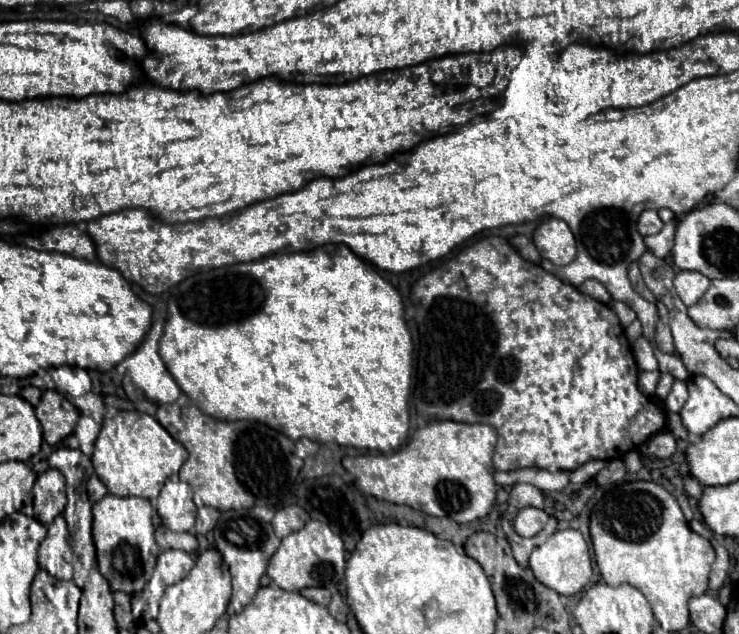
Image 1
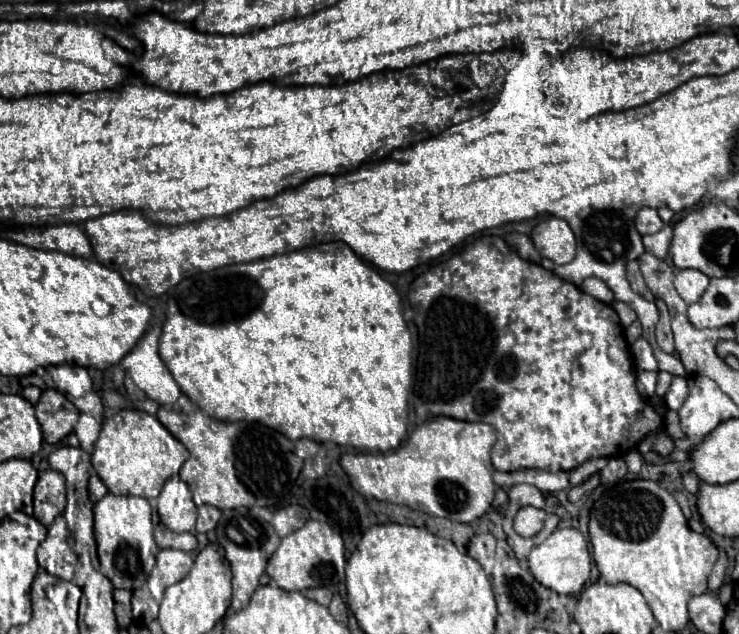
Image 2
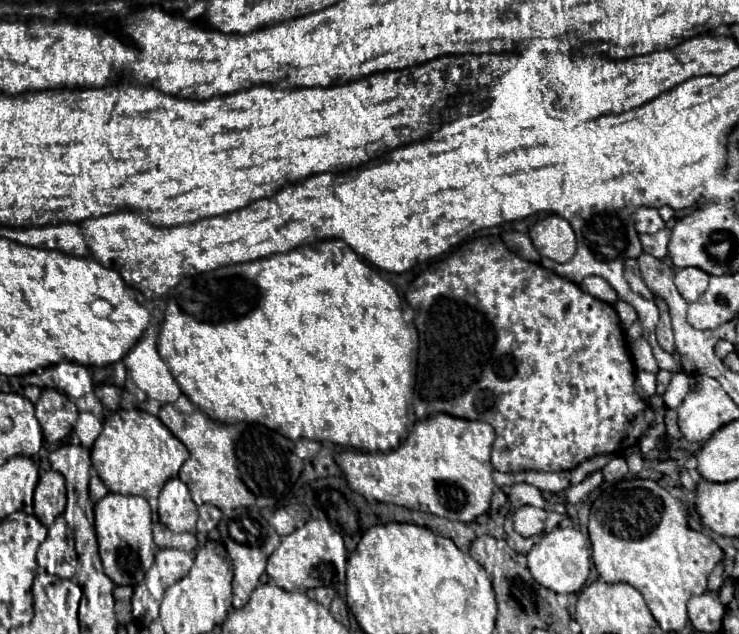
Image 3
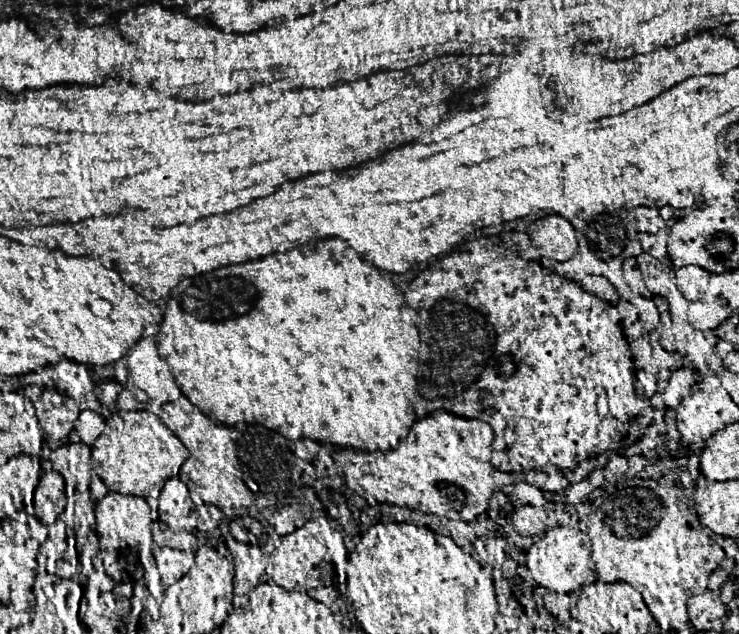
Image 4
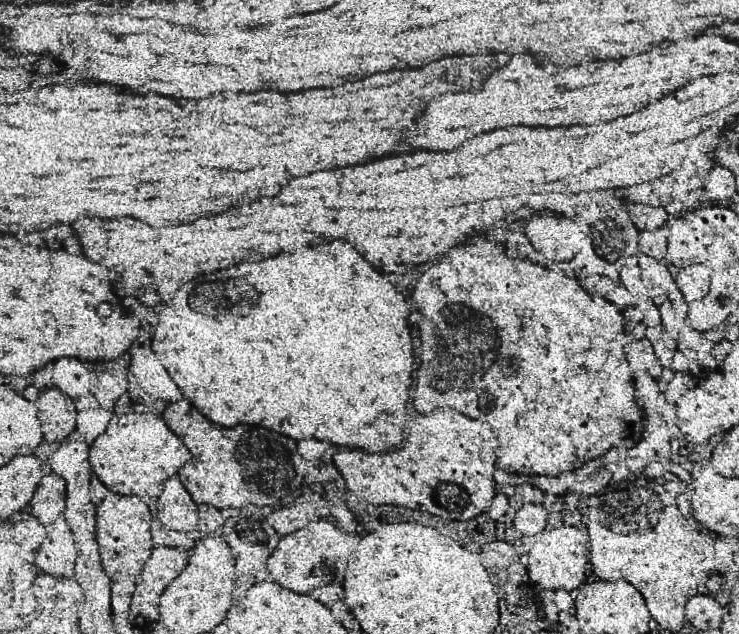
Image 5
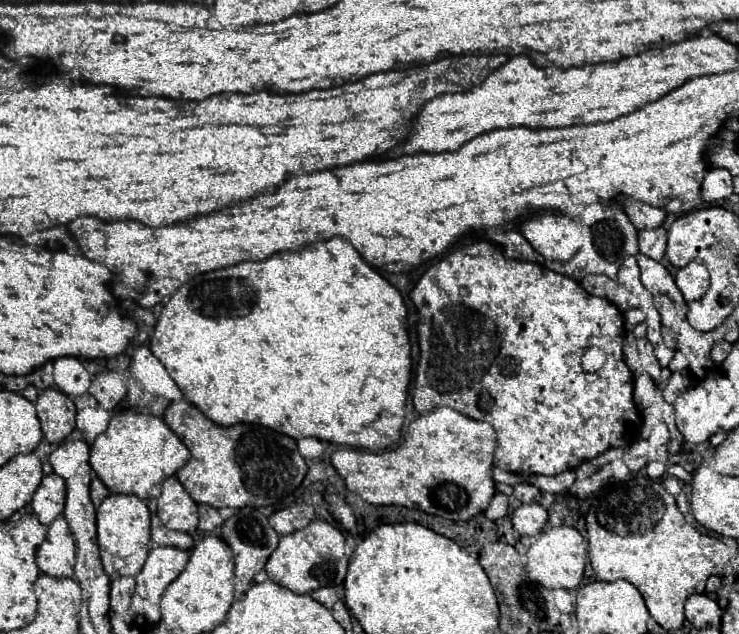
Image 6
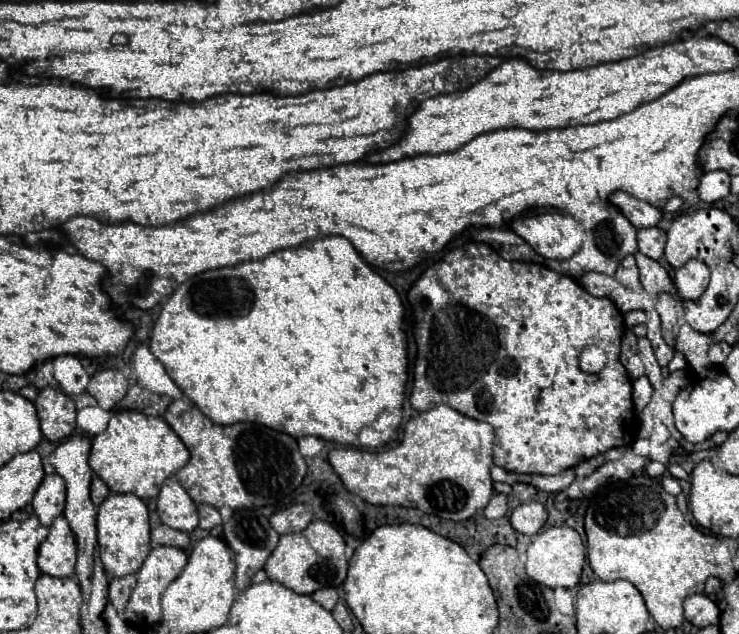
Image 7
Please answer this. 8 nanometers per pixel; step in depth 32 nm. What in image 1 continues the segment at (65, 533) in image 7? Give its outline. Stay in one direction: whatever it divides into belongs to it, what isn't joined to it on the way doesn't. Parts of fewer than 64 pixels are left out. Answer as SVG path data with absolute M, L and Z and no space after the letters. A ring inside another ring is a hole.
M56 516L48 526L48 536L38 548L38 564L58 580L72 580L75 557L70 548L70 536L64 516Z

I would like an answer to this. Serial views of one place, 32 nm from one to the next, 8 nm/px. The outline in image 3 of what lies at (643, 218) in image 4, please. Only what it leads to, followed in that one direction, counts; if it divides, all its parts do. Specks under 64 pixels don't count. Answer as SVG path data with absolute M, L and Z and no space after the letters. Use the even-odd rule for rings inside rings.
M638 208L634 212L634 222L636 222L636 230L640 234L654 234L660 228L664 228L666 224L662 222L662 218L658 216L658 212L654 208Z

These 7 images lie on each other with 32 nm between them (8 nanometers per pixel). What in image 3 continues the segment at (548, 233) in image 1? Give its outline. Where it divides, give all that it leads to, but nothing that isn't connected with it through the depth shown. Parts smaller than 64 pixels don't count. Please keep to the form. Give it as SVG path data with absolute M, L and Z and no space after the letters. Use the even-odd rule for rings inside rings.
M546 216L530 228L530 238L534 248L554 262L568 262L576 252L578 238L570 224L560 216Z

